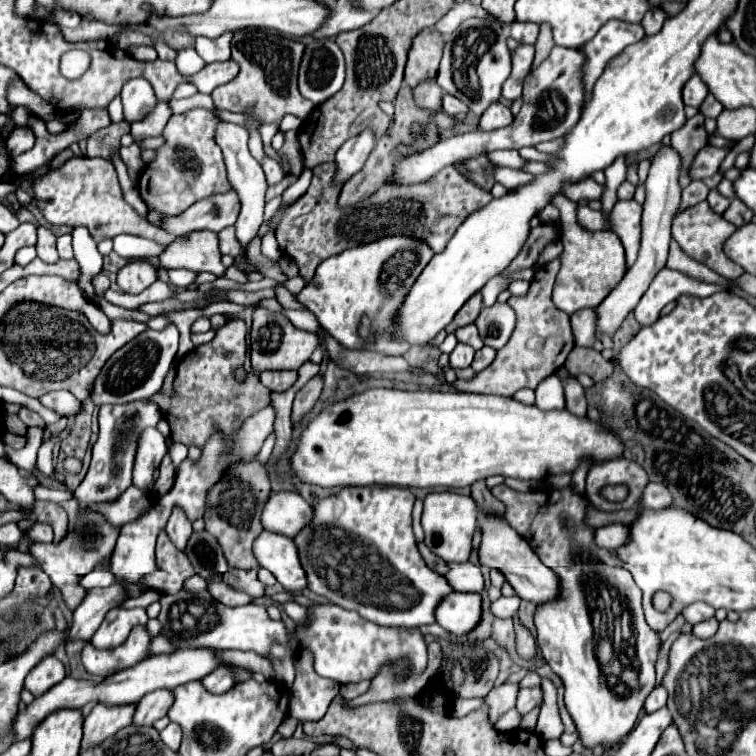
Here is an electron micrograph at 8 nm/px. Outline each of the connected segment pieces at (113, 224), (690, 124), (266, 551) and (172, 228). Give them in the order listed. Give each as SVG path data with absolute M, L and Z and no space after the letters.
M74 156L58 168L48 168L44 174L32 180L36 206L54 226L86 226L96 242L114 238L116 234L136 234L148 240L166 234L164 230L150 226L146 218L138 216L122 198L122 188L116 178L116 170L109 160L101 157Z
M696 114L694 118L686 120L686 124L672 134L670 146L680 154L682 158L682 170L680 170L680 188L686 188L690 184L690 164L694 162L694 156L706 146L708 134L704 130L704 116Z
M262 532L254 540L254 558L266 570L270 570L286 592L298 594L306 588L306 574L298 560L298 550L288 536L278 536L274 532Z
M234 190L226 194L208 196L206 200L198 200L196 204L192 204L180 216L166 220L164 230L170 234L190 234L200 230L220 232L236 222L238 208L240 200Z

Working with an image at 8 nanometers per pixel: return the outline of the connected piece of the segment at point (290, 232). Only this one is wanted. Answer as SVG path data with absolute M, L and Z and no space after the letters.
M334 162L318 164L318 168L312 170L314 176L308 192L290 206L278 208L282 214L274 234L280 244L280 252L298 266L298 274L306 280L306 284L310 284L322 260L348 248L356 248L358 244L370 244L382 236L400 234L426 240L434 252L442 252L446 248L446 240L452 238L466 216L492 200L490 192L464 180L458 170L450 166L442 168L434 180L424 180L422 184L384 184L366 200L350 208L340 208L338 196L342 186L334 184L336 170L338 168L334 168Z

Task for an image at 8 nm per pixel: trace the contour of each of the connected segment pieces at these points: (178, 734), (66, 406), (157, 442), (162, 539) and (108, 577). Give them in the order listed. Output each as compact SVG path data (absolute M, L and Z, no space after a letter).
M170 722L162 732L160 732L160 736L162 736L162 740L164 740L164 744L168 746L168 748L172 748L174 752L180 748L180 740L182 740L182 730L180 730L180 726L178 724L174 724L174 722Z
M58 390L58 392L48 392L46 396L40 396L40 402L56 412L60 412L64 418L68 418L70 414L78 414L82 410L82 404L70 394L70 392L64 392L64 390Z
M146 428L146 432L140 434L138 452L134 458L134 486L144 492L152 490L152 474L160 466L166 452L166 438L156 428Z
M166 532L158 536L158 568L164 572L164 576L150 574L146 576L146 584L150 588L156 588L160 594L178 592L184 586L184 582L194 574L190 560L184 552L170 544Z
M96 568L92 574L88 574L86 578L82 578L80 585L84 588L96 588L96 586L110 586L114 580L110 568Z

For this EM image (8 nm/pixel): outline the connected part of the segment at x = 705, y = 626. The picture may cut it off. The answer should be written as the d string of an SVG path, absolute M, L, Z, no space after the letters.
M710 618L710 620L698 622L694 626L694 636L698 636L698 638L710 638L716 630L718 630L718 620L716 618Z

